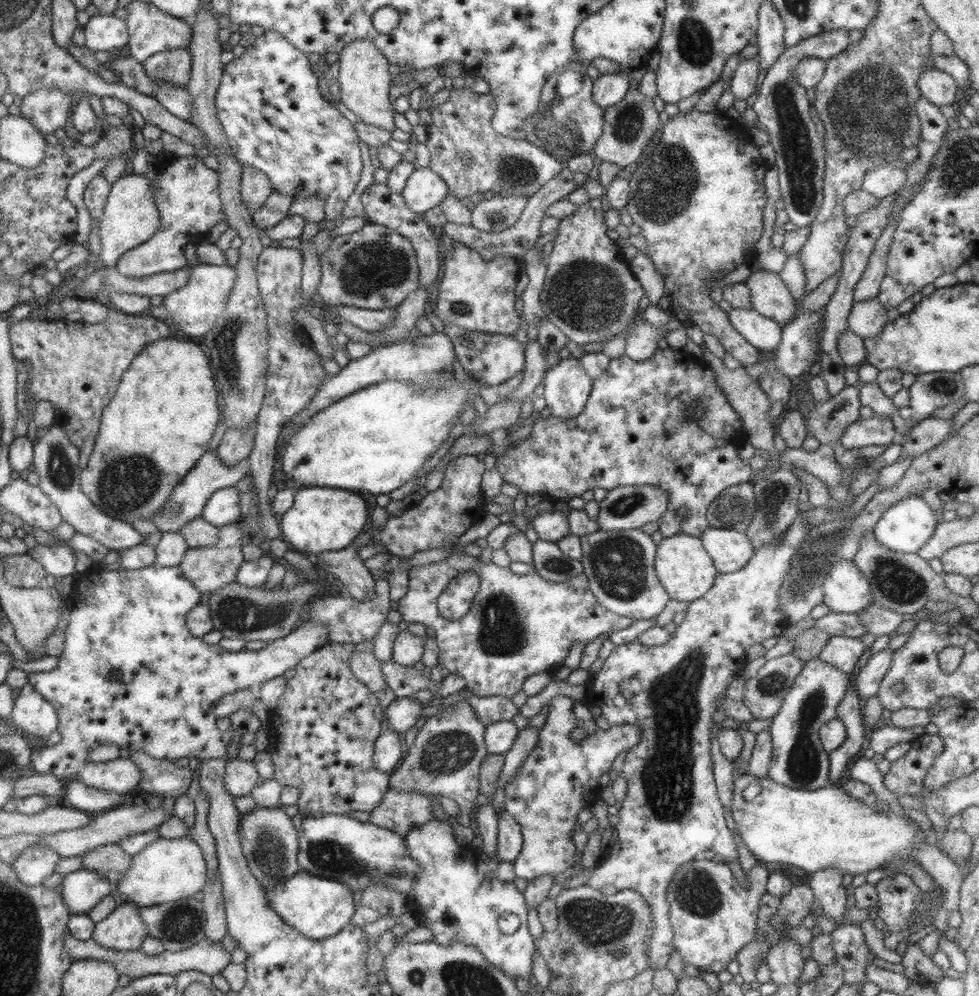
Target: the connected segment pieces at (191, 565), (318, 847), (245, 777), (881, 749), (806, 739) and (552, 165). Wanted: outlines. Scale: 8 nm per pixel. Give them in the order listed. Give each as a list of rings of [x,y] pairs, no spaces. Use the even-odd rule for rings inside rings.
[[[235,522],[220,526],[217,534],[219,534],[217,543],[208,547],[187,549],[178,566],[183,576],[205,596],[215,592],[224,584],[233,582],[239,564],[244,560],[243,553],[241,553],[241,546],[244,542],[243,534],[235,526]]]
[[[325,815],[320,818],[303,818],[302,832],[298,832],[298,866],[301,871],[320,878],[341,882],[351,893],[363,891],[367,886],[380,883],[386,888],[405,895],[414,888],[420,867],[408,856],[404,837],[370,823],[361,823],[347,815]]]
[[[227,759],[223,786],[232,796],[245,796],[259,783],[260,779],[255,771],[252,760]]]
[[[882,722],[871,730],[869,736],[869,748],[877,754],[883,754],[891,746],[895,746],[898,742],[911,742],[913,739],[921,736],[923,727],[912,726],[911,728],[899,728]]]
[[[817,657],[804,662],[768,727],[772,761],[767,777],[773,782],[797,790],[817,790],[828,785],[829,757],[823,750],[818,730],[827,720],[835,718],[835,708],[850,683],[853,683],[852,675],[821,662]]]
[[[467,84],[462,88],[450,90],[447,101],[438,104],[431,111],[428,111],[431,124],[426,127],[427,139],[424,145],[430,152],[430,163],[428,167],[441,180],[445,182],[450,194],[455,198],[467,201],[467,198],[475,192],[487,192],[491,190],[499,196],[529,196],[535,194],[546,182],[549,182],[555,174],[564,167],[553,155],[543,151],[543,149],[530,144],[525,140],[514,140],[497,134],[492,130],[490,120],[495,110],[495,101],[489,93],[478,94],[470,90]],[[461,158],[469,158],[469,163],[463,165]]]

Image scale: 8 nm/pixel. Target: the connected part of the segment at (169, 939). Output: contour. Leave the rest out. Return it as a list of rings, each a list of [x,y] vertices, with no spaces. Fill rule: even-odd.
[[[193,897],[159,905],[139,907],[139,916],[147,926],[148,934],[160,940],[167,951],[184,950],[204,938],[205,914],[198,901]]]

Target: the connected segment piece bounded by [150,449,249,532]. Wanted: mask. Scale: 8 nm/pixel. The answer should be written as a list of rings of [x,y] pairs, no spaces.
[[[206,450],[190,472],[187,472],[183,479],[173,488],[173,493],[169,495],[167,504],[159,509],[159,513],[151,515],[151,522],[155,524],[160,532],[178,532],[187,521],[200,516],[205,501],[209,499],[209,495],[215,490],[221,488],[234,487],[235,482],[246,476],[246,470],[249,470],[247,457],[237,460],[232,466],[224,464],[223,460],[219,460],[217,450]]]

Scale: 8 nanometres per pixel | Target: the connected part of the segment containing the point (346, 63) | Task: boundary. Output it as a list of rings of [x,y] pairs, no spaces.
[[[353,40],[345,44],[338,53],[338,84],[340,102],[343,103],[361,122],[377,126],[391,133],[393,123],[392,102],[389,101],[389,88],[392,86],[393,67],[380,50],[369,40]]]

